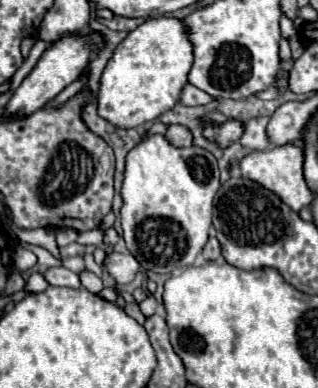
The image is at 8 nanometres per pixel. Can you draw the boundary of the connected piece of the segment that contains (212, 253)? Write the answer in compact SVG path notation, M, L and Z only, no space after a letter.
M212 234L210 240L206 242L204 250L202 250L202 258L204 260L222 260L222 254L220 254L220 244L216 240L216 236Z

